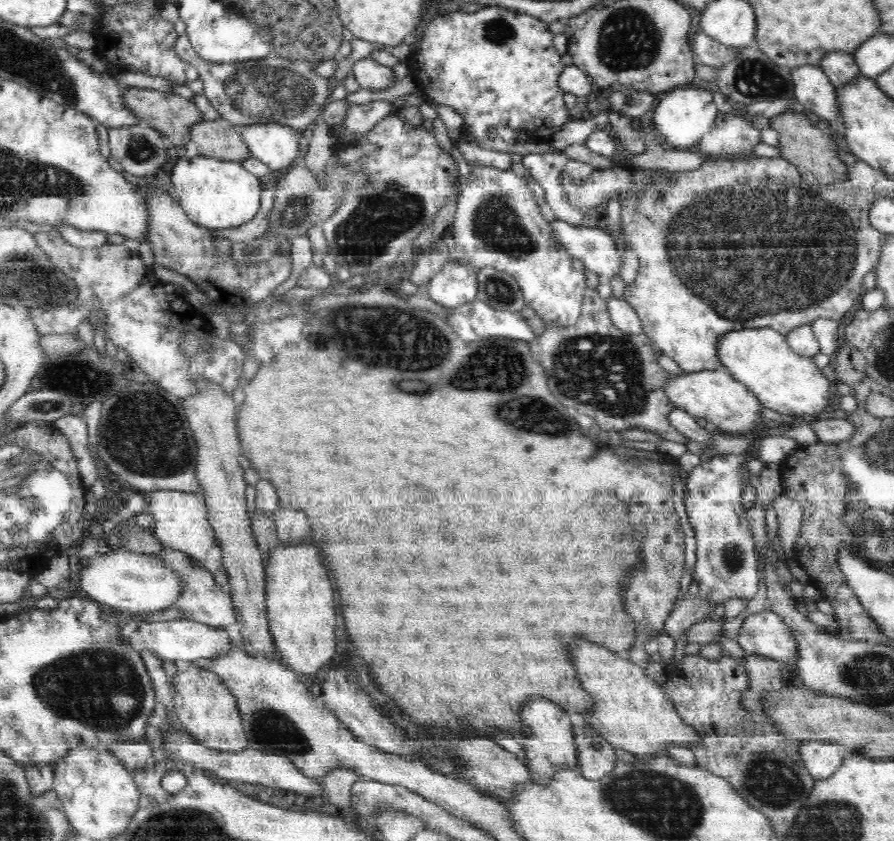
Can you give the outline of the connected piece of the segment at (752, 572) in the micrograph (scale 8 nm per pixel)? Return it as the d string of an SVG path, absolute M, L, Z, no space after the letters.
M725 455L712 457L710 462L696 466L688 478L686 510L691 527L696 532L697 565L693 579L701 588L706 601L719 604L734 598L754 598L758 594L759 558L748 517L742 507L742 474L748 456Z

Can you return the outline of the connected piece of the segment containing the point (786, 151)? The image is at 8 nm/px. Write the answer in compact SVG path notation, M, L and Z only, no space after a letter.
M785 113L772 118L771 127L778 133L780 156L801 173L801 177L813 185L838 185L848 180L848 168L838 158L840 148L811 122L804 113Z

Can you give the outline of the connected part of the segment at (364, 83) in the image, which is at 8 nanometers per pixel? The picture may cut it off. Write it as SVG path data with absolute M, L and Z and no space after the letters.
M372 57L360 59L353 66L352 72L361 89L376 91L390 88L394 85L392 67L376 62Z

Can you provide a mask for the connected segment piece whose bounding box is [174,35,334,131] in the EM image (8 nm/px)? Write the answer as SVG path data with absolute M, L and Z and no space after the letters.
M177 38L176 53L188 60L199 71L204 84L204 94L218 114L232 125L243 127L251 124L281 124L296 130L305 130L319 120L323 108L331 98L332 79L324 79L314 73L316 62L284 60L272 54L264 58L252 58L244 62L214 64L206 62L191 47L189 38Z

